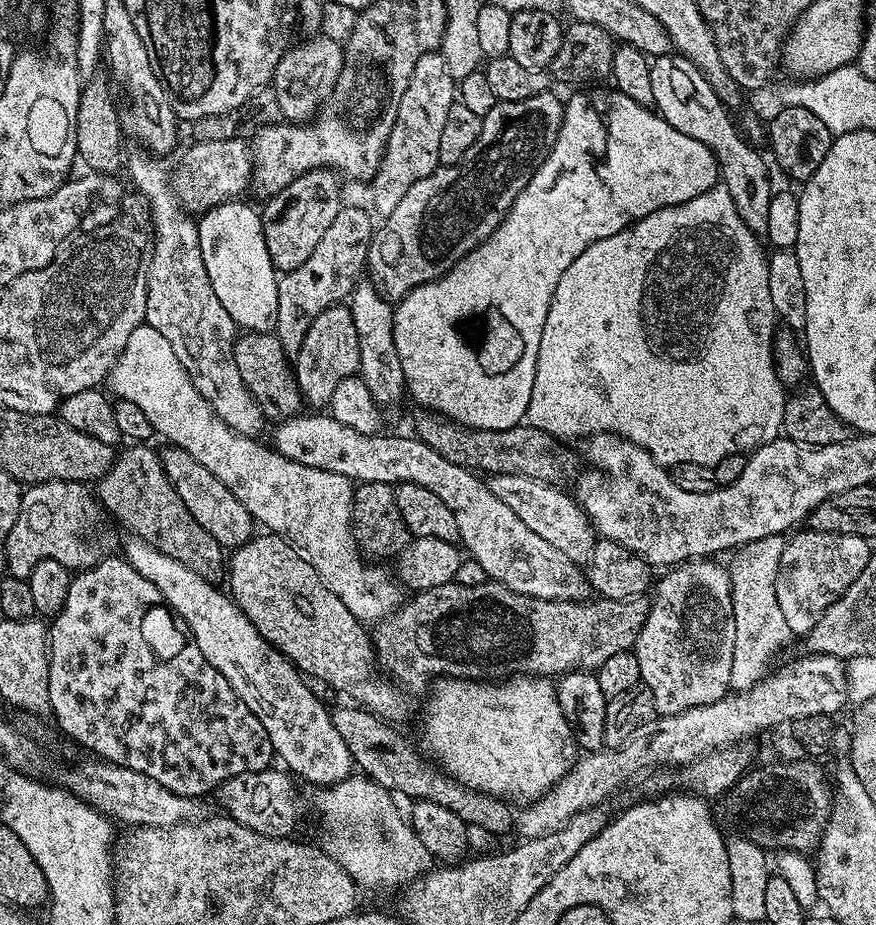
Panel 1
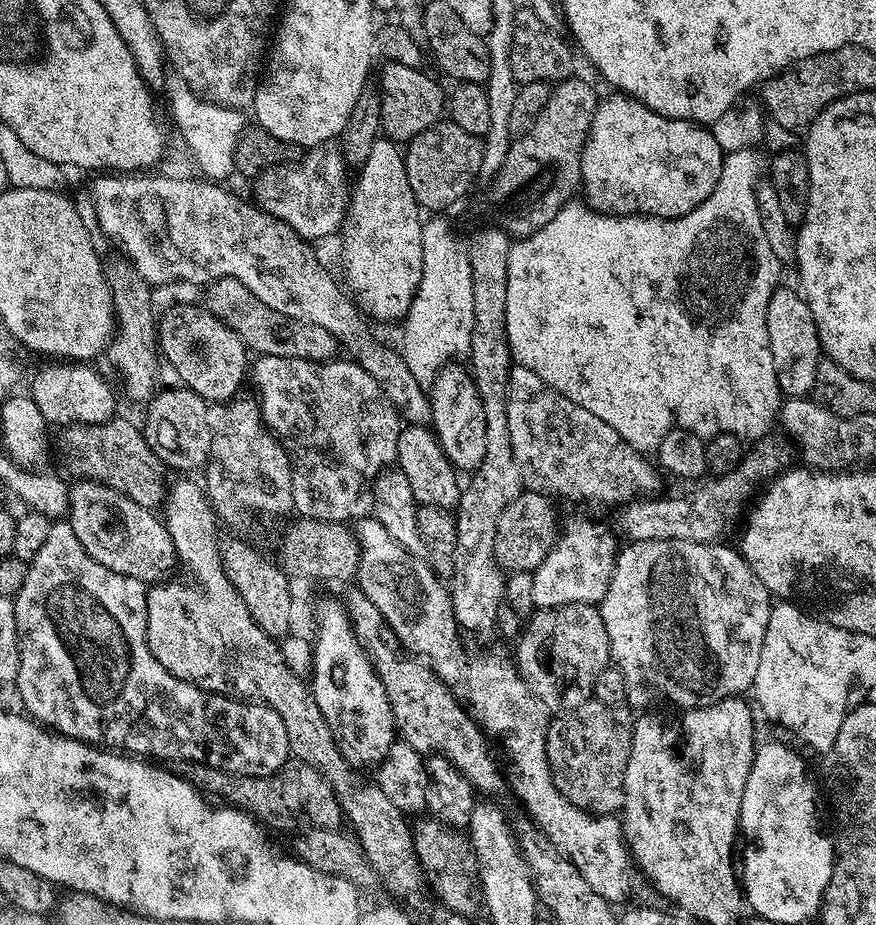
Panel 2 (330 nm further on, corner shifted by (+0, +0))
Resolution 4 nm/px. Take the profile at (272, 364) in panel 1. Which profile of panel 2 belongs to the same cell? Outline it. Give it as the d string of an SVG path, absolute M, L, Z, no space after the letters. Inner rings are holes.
M172 304L159 313L158 351L167 367L169 364L176 371L180 379L177 381L183 387L220 406L241 391L240 383L246 380L250 368L250 352L226 322L214 318L207 308L196 304Z

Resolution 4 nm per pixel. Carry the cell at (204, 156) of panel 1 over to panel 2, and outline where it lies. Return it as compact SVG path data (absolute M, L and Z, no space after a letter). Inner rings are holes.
M328 140L303 153L301 164L281 162L255 177L255 203L273 218L292 227L304 241L317 242L343 229L350 205L350 176L346 153L336 140Z

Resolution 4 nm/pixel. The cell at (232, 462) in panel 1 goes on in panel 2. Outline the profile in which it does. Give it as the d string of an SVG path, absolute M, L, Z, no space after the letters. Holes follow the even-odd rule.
M365 518L355 525L354 531L358 542L360 543L360 565L356 571L356 580L358 581L359 591L366 594L366 598L370 598L370 602L374 602L374 606L378 606L378 614L382 614L382 618L386 618L386 622L390 626L390 630L394 630L394 634L400 640L400 643L412 653L413 656L425 661L429 668L435 672L438 679L440 679L445 686L452 691L457 700L469 709L472 713L473 720L480 725L481 729L489 737L492 736L496 740L500 740L500 744L504 747L504 752L508 755L508 764L512 767L512 788L516 791L518 799L524 803L524 808L529 817L534 821L537 828L541 829L548 836L548 840L554 845L557 850L566 858L570 858L570 862L574 862L574 866L578 866L578 874L582 874L582 878L586 878L586 882L590 882L590 886L598 894L602 894L602 898L606 898L609 904L619 906L623 900L628 900L631 896L639 894L643 888L646 888L646 881L639 868L636 866L635 860L632 859L632 854L628 850L628 843L624 841L624 825L619 815L613 814L610 816L594 816L592 813L582 810L578 806L574 806L566 799L562 793L554 786L554 780L550 774L550 762L546 758L546 734L548 733L548 725L550 723L550 710L545 706L539 698L530 690L530 686L526 686L526 682L520 677L520 672L517 670L515 663L511 659L508 660L504 656L468 656L468 652L464 649L464 644L460 641L462 637L461 629L456 622L456 615L452 613L452 598L449 589L446 587L445 581L437 576L432 571L431 563L427 559L416 557L415 551L403 548L398 542L394 542L394 538L390 538L390 534L386 534L386 526L382 526L382 522L378 522L374 518Z

